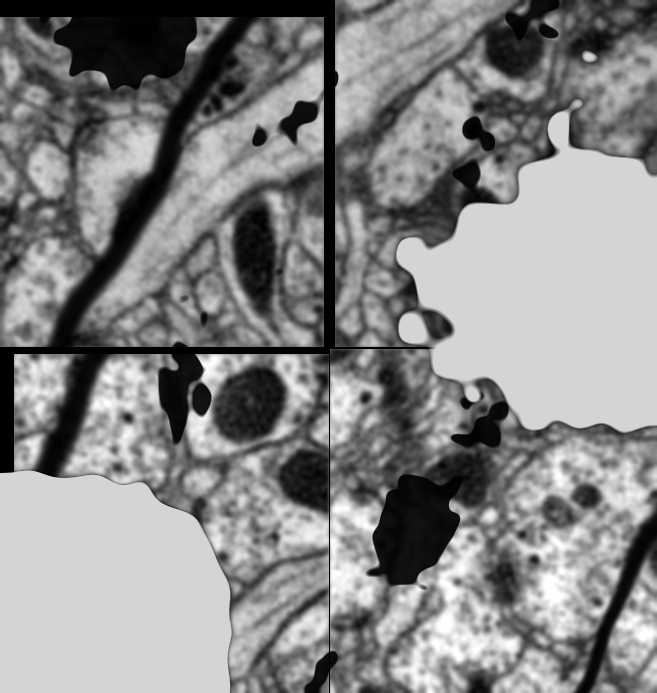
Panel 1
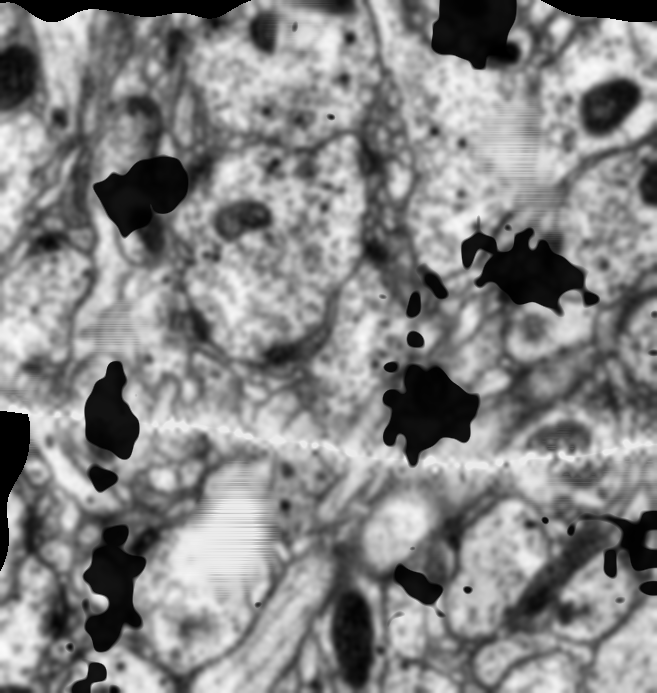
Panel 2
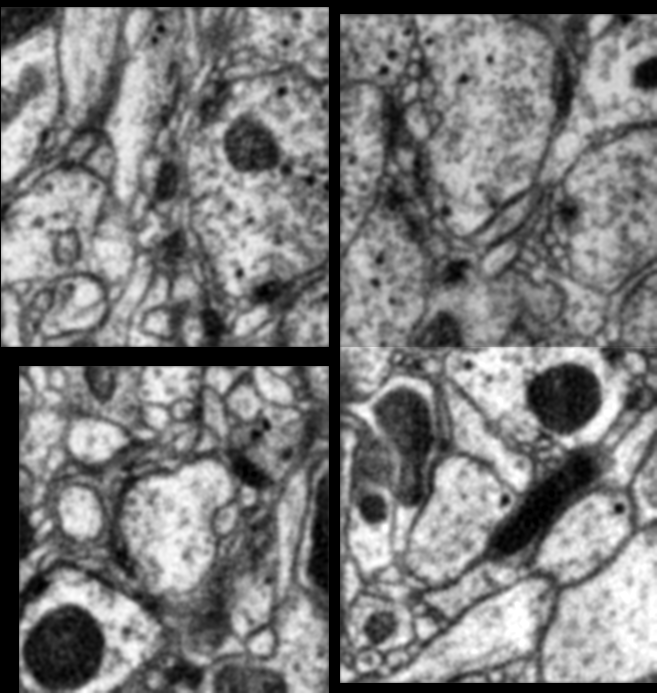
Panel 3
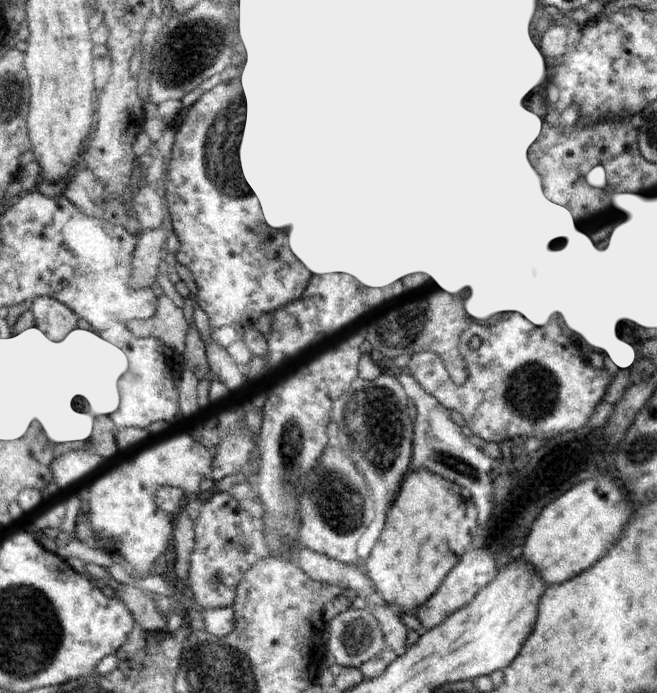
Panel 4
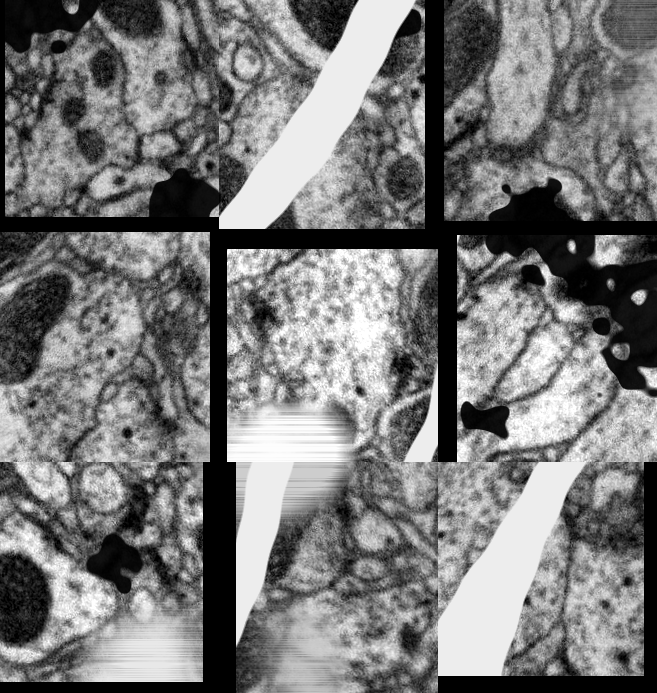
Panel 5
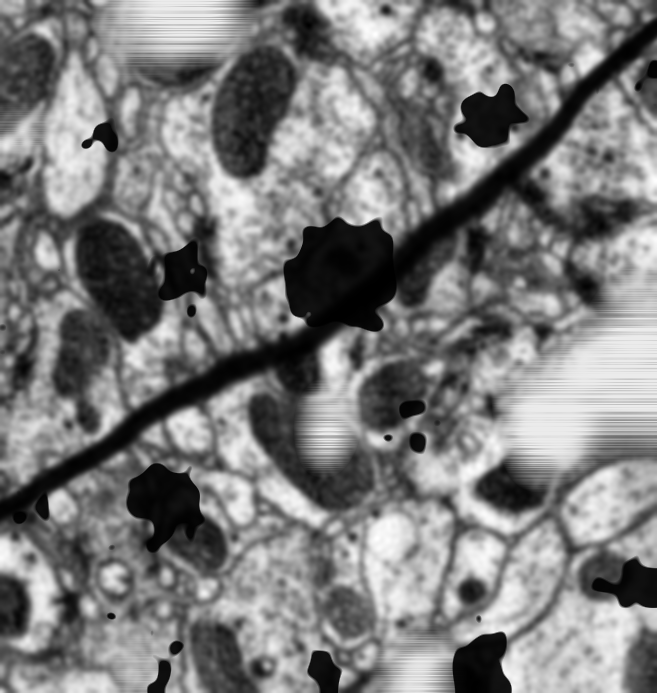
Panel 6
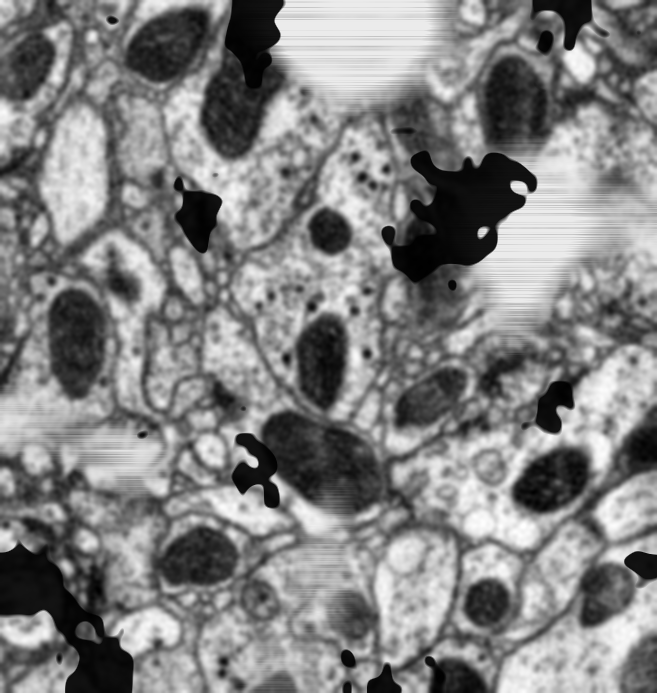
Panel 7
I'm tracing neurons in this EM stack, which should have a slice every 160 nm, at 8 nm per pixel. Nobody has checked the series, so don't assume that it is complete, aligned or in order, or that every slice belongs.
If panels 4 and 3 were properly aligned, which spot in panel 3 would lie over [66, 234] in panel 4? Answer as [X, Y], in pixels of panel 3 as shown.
[92, 211]

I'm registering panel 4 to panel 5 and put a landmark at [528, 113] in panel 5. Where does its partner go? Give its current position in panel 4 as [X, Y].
[71, 169]

